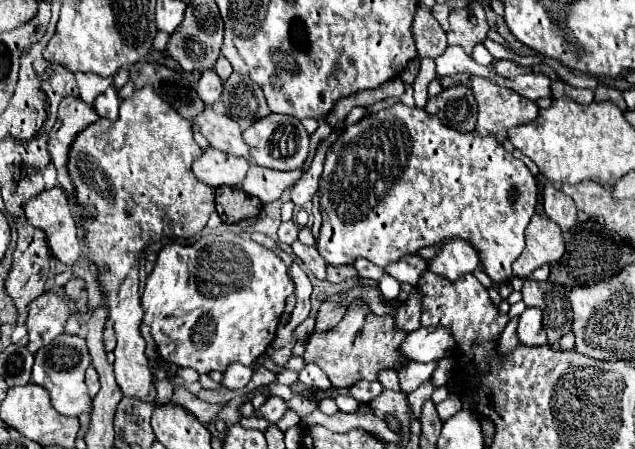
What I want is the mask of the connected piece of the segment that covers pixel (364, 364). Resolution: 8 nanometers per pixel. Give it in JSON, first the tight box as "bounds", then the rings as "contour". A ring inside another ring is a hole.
{"bounds":[303,299,409,389],"contour":[[[355,299],[335,329],[327,333],[313,333],[307,339],[307,351],[303,357],[307,363],[317,363],[327,373],[335,389],[349,389],[363,379],[375,381],[379,371],[399,371],[405,367],[409,359],[399,351],[399,347],[407,335],[407,331],[397,327],[393,315],[375,315],[365,301]]]}

